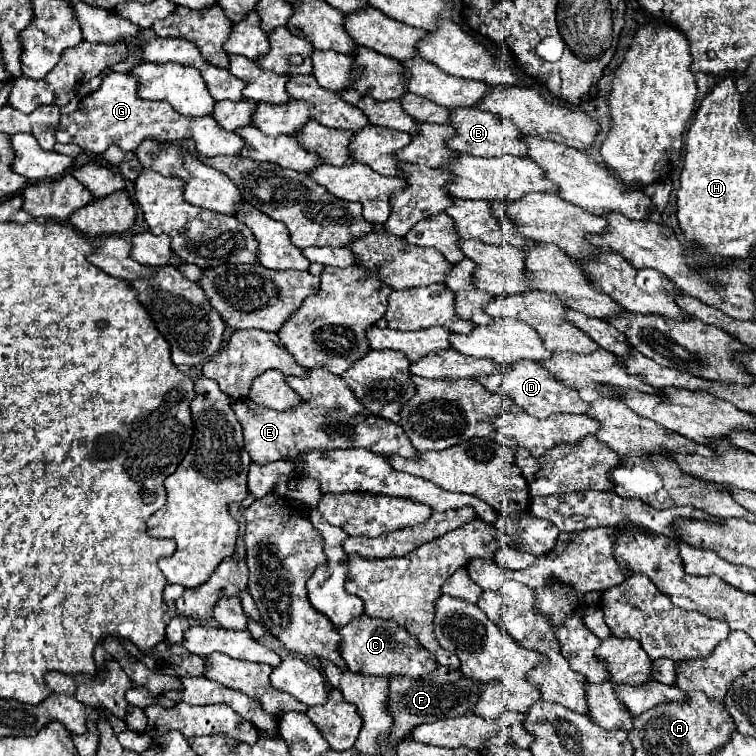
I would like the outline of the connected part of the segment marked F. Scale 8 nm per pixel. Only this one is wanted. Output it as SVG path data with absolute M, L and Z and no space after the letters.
M438 666L432 674L428 674L422 680L416 678L404 678L404 676L392 676L390 678L390 698L388 698L388 710L394 716L394 738L402 738L404 734L410 734L416 726L422 722L434 722L440 718L456 718L462 714L470 714L474 704L478 700L478 680L466 678L460 670Z

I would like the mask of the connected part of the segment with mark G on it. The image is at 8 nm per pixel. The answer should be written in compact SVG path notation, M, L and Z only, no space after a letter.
M110 72L108 76L104 76L102 86L84 100L80 100L76 112L62 116L56 132L58 142L64 144L72 142L94 154L102 154L110 144L118 144L122 150L136 150L138 144L146 138L160 142L192 138L200 156L220 156L220 154L238 156L238 152L244 148L244 140L236 132L226 132L212 116L190 118L178 114L166 102L142 100L138 96L138 80L134 80L130 72L126 74Z

